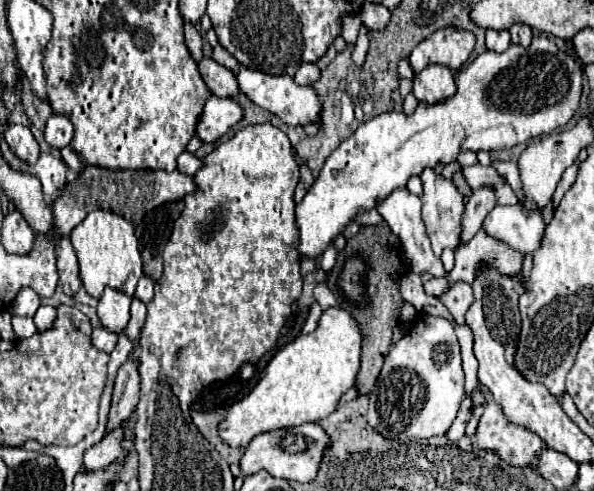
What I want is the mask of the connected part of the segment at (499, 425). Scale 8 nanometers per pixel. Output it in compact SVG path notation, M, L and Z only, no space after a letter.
M487 402L477 426L477 446L493 448L511 466L531 466L545 442L531 430L509 422L495 402Z

